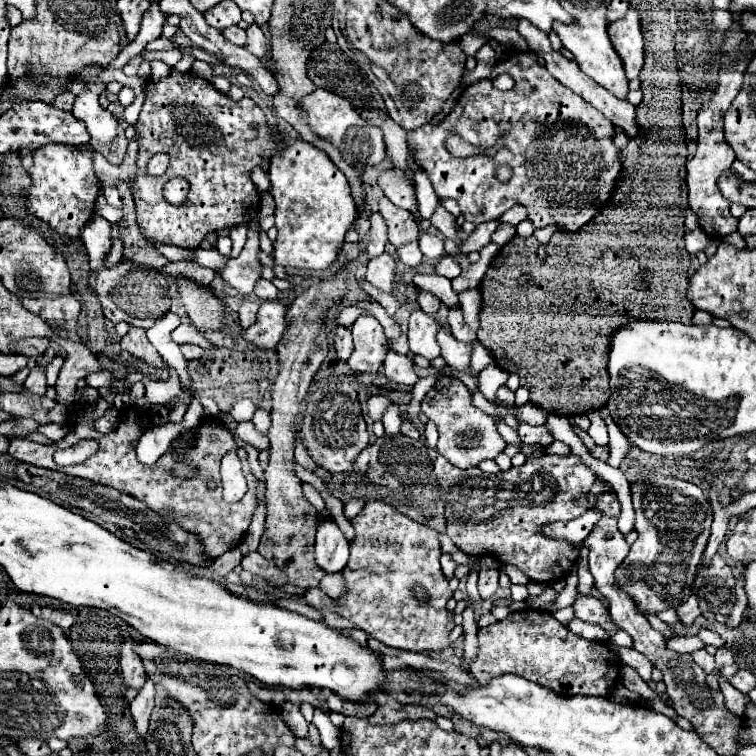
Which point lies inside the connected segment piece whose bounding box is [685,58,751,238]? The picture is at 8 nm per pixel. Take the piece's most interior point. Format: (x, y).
(714, 156)

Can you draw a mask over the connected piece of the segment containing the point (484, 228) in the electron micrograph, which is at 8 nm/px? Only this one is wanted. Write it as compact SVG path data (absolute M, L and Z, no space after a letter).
M495 220L495 222L479 224L479 226L475 228L475 232L463 242L463 246L459 248L459 252L461 252L463 256L467 256L467 254L471 254L471 252L479 252L483 246L487 246L487 244L491 242L491 234L497 230L497 226L499 226L497 220Z

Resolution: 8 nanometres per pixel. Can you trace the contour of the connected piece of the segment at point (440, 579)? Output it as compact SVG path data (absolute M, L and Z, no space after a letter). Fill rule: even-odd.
M383 500L367 502L367 506L351 520L351 524L355 528L355 538L351 540L351 558L347 562L347 568L343 568L345 594L335 600L337 614L351 620L355 628L367 632L385 646L411 652L439 652L449 648L449 634L455 628L455 622L447 612L447 600L453 598L453 590L449 588L449 580L439 566L441 546L437 532L423 524L417 524L409 516L403 516L389 504L383 504ZM415 584L421 584L429 590L431 600L427 604L417 602L417 598L413 596L411 586Z

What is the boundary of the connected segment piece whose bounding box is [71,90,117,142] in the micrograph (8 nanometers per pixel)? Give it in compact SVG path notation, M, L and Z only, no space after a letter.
M85 90L83 94L75 96L75 104L71 114L75 112L75 118L83 120L87 124L87 130L91 132L93 140L99 142L111 142L117 136L117 120L109 110L101 108L99 96Z

